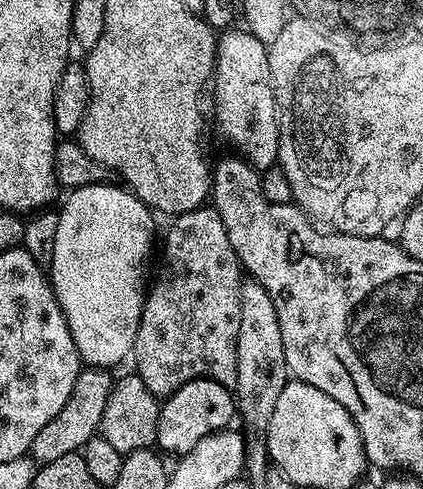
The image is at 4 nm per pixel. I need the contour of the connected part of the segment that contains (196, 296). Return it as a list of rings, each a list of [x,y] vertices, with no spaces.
[[[204,204],[184,214],[176,214],[172,222],[175,223],[168,228],[167,243],[163,246],[163,267],[160,268],[159,275],[156,278],[154,275],[153,281],[150,283],[133,351],[134,373],[138,374],[141,380],[145,380],[145,388],[149,388],[149,392],[153,392],[160,400],[168,398],[173,391],[181,388],[183,382],[194,378],[215,378],[225,387],[234,387],[237,380],[237,328],[241,328],[241,288],[245,281],[239,257],[233,252],[233,244],[229,244],[229,232],[225,228],[225,224],[221,224],[221,216],[215,211],[214,205]]]

